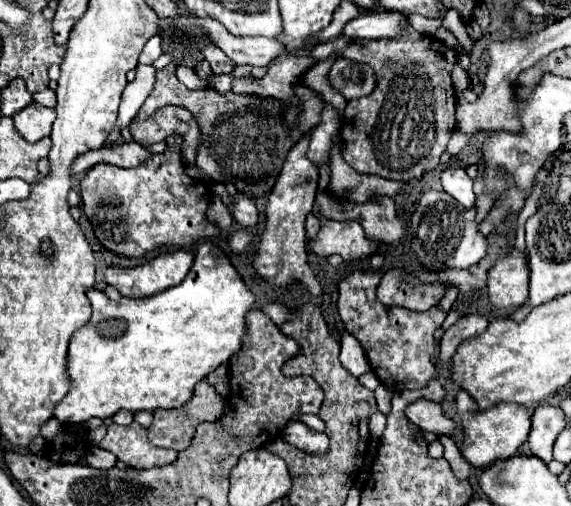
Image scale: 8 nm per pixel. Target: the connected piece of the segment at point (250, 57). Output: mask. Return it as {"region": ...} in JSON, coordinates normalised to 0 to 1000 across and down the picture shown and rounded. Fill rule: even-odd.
{"region":[[[354,38],[347,65],[375,81],[417,128],[438,128],[438,132],[469,128],[483,109],[497,105],[497,93],[483,77],[406,73],[382,42],[371,42],[371,38]]]}

